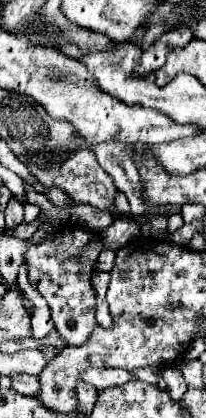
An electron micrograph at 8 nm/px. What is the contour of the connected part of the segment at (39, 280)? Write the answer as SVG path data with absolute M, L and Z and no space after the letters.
M66 227L60 229L60 233L56 233L54 237L32 245L24 255L28 263L28 281L48 301L54 327L66 341L66 345L84 345L98 325L94 317L96 295L92 291L91 276L100 251L102 247L90 231L84 231L80 227Z

